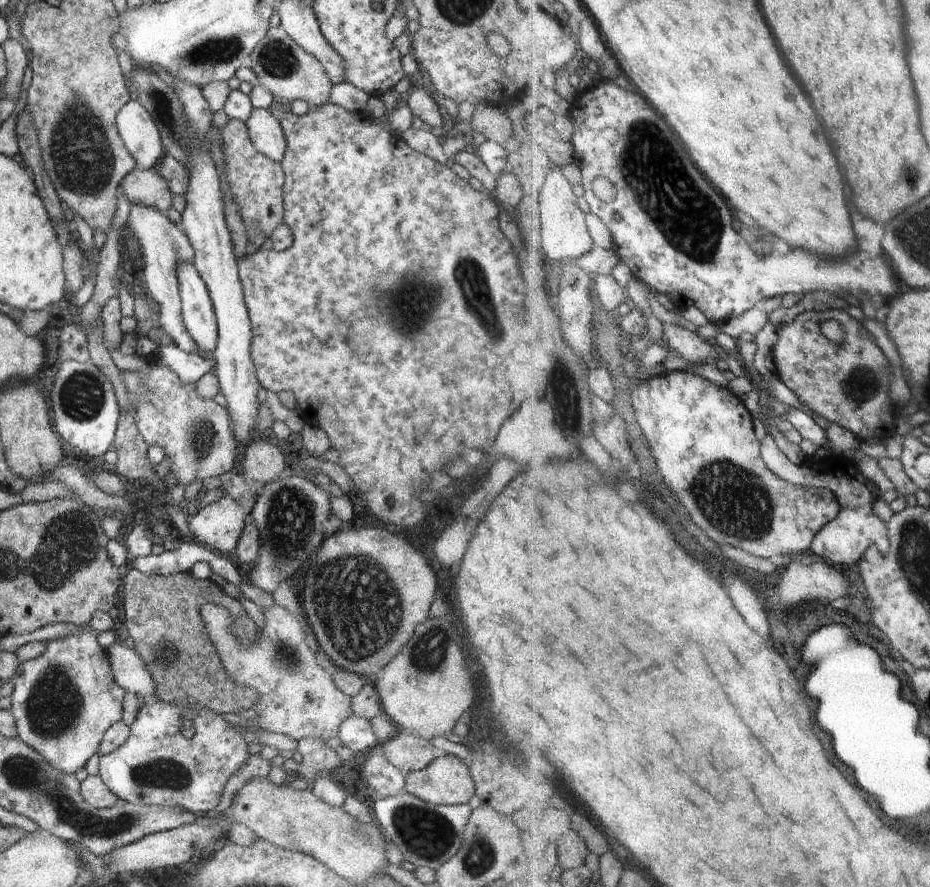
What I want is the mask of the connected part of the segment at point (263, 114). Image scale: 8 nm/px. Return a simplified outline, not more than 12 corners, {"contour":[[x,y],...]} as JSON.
{"contour":[[253,108],[245,125],[257,151],[280,163],[287,146],[279,120]]}

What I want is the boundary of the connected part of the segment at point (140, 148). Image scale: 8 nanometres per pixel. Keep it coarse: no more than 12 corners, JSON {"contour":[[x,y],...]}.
{"contour":[[136,100],[117,114],[117,131],[138,169],[165,154],[148,111]]}

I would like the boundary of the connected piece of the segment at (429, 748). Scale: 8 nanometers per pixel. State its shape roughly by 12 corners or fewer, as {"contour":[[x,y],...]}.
{"contour":[[404,730],[379,746],[402,772],[438,756],[430,740]]}

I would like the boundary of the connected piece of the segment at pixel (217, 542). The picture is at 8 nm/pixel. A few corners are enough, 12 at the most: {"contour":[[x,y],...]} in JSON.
{"contour":[[230,495],[191,512],[195,542],[230,556],[247,513]]}

